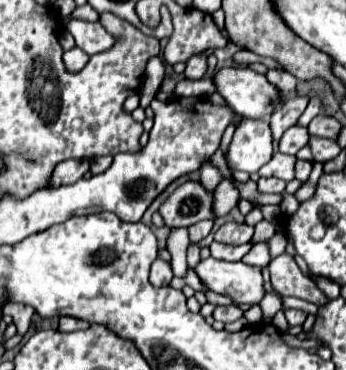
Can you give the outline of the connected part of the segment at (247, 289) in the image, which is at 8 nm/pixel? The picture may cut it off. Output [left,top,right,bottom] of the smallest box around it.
[193,256,265,304]

